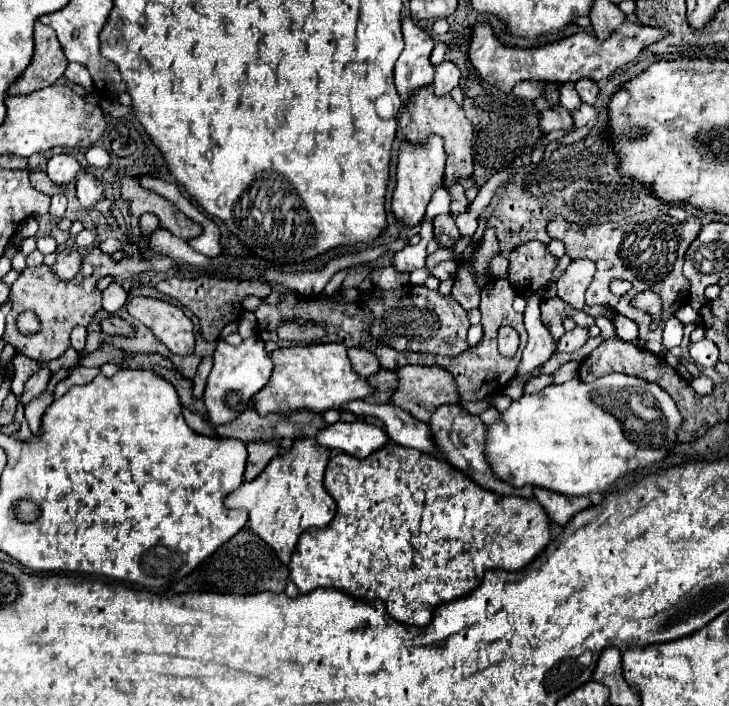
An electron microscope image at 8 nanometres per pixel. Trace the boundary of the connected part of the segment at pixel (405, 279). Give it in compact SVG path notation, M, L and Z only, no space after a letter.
M387 266L373 270L373 282L374 286L390 290L408 285L410 278L408 273L400 273L393 266Z

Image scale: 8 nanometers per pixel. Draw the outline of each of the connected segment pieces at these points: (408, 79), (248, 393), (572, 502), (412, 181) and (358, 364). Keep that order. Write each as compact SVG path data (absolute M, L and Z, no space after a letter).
M408 16L402 18L404 52L396 62L396 90L404 104L412 100L418 88L430 86L434 80L434 66L430 64L430 54L434 40Z
M250 336L238 346L230 346L224 340L218 340L214 352L214 368L208 376L208 384L204 392L204 404L208 408L210 420L214 424L226 424L234 420L242 410L246 410L250 398L268 384L272 376L272 368L274 368L272 360L262 338Z
M534 488L534 498L544 506L550 520L558 526L566 526L574 514L592 506L588 496L570 498L558 492L546 492L546 488Z
M432 136L428 140L428 144L424 144L424 146L414 146L406 140L400 144L400 156L398 156L398 168L396 168L398 170L396 188L394 188L392 206L390 206L400 224L412 228L422 222L422 218L426 216L426 206L432 200L432 194L442 186L444 160L446 160L446 152L444 152L442 138L438 138L438 136Z
M360 346L348 348L348 358L350 358L354 370L364 378L368 378L370 374L376 374L380 370L380 362L378 362L376 354L372 354L366 348L360 348Z

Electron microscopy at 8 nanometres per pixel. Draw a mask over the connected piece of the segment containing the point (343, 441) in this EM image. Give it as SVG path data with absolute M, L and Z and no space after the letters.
M336 422L316 434L316 444L326 450L342 450L366 458L388 442L388 434L366 422Z

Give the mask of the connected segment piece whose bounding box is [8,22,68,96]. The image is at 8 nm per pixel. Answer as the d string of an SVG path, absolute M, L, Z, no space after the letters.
M36 22L34 28L34 56L26 72L18 78L16 84L10 86L8 94L22 96L28 92L38 92L42 88L48 88L56 84L66 70L66 56L62 52L62 46L58 44L58 38L54 36L52 28Z

